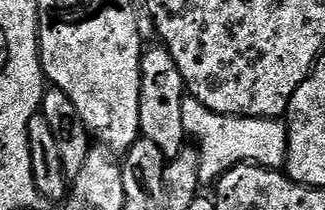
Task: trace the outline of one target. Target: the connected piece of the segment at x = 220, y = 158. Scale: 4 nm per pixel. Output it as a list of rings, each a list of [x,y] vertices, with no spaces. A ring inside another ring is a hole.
[[[186,96],[183,103],[183,125],[186,134],[196,142],[200,155],[197,174],[203,185],[214,184],[235,165],[252,164],[280,170],[288,160],[288,126],[278,118],[233,117],[211,112],[198,100]]]

